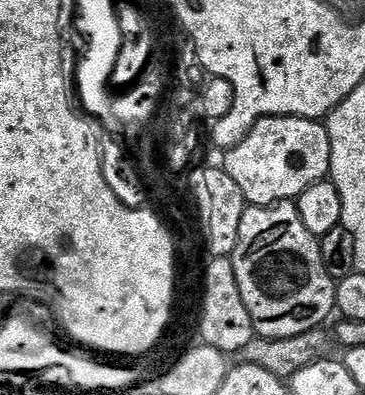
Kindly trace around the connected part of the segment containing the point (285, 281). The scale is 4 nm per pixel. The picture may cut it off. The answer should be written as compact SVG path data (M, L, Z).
M296 202L273 203L270 207L246 206L243 221L239 225L239 241L233 254L235 281L239 281L239 297L247 305L247 313L253 322L253 330L263 339L299 337L299 333L316 331L337 306L337 284L323 269L323 253L318 236L312 235L303 225Z

